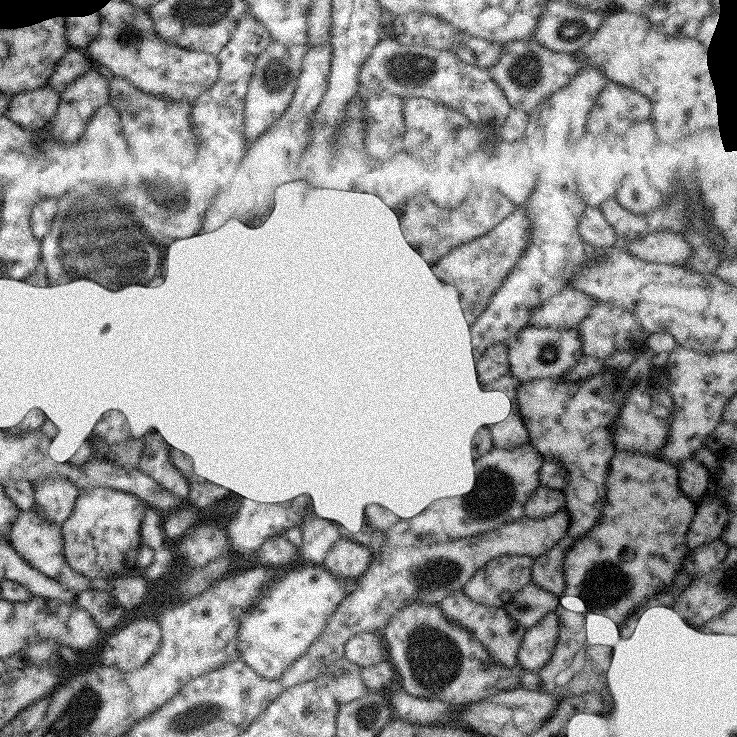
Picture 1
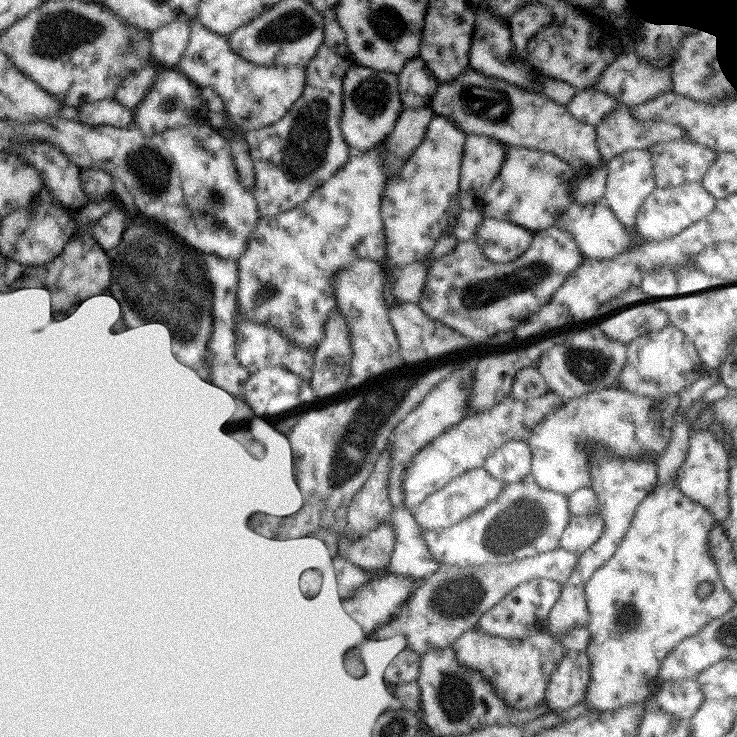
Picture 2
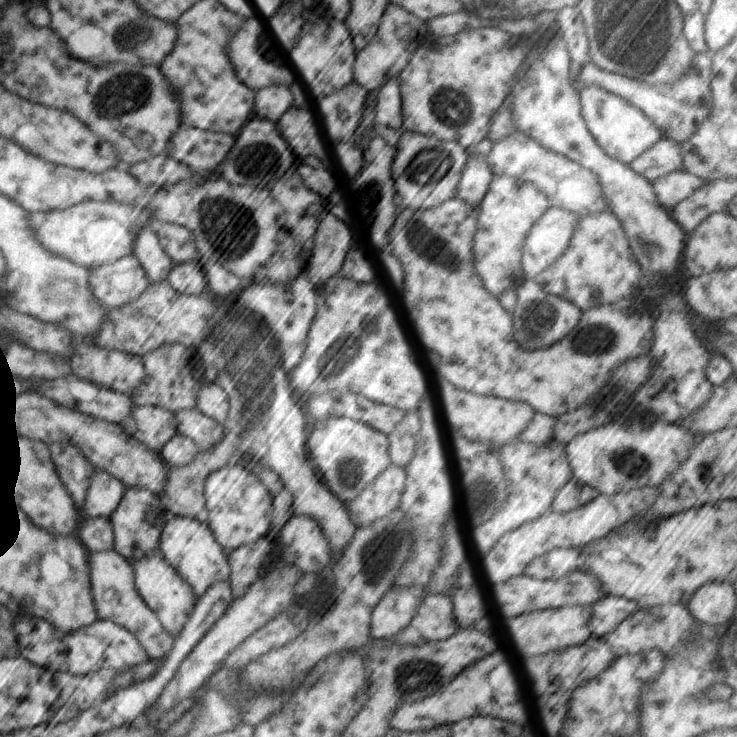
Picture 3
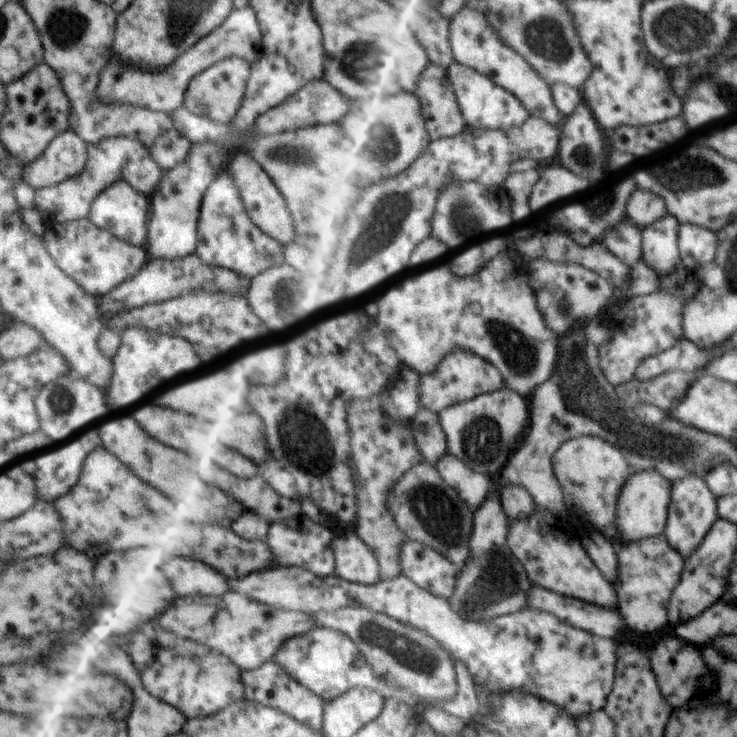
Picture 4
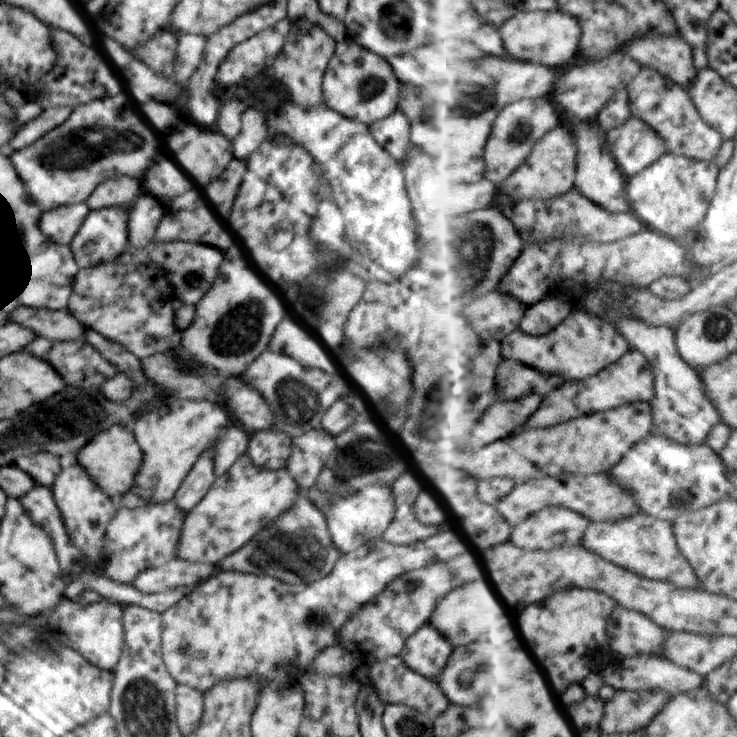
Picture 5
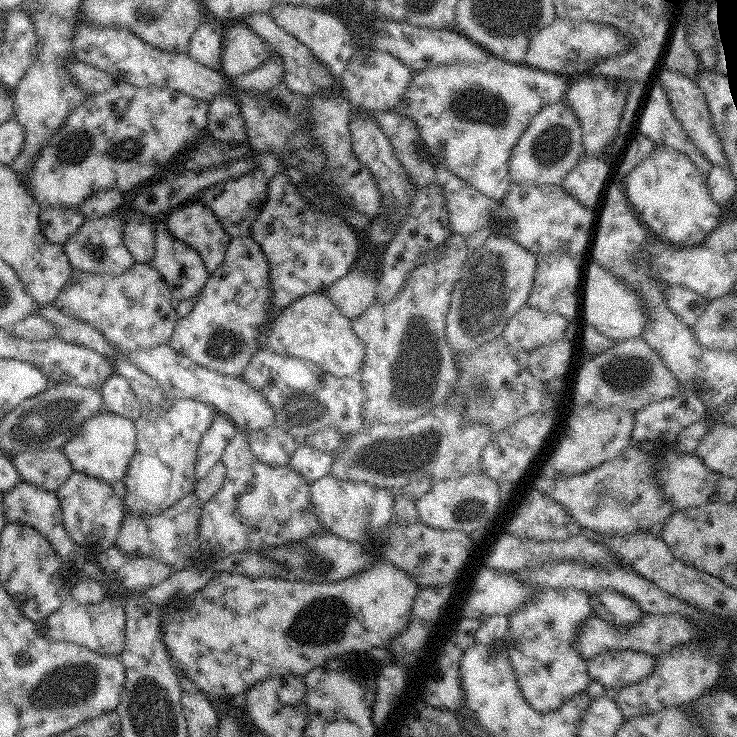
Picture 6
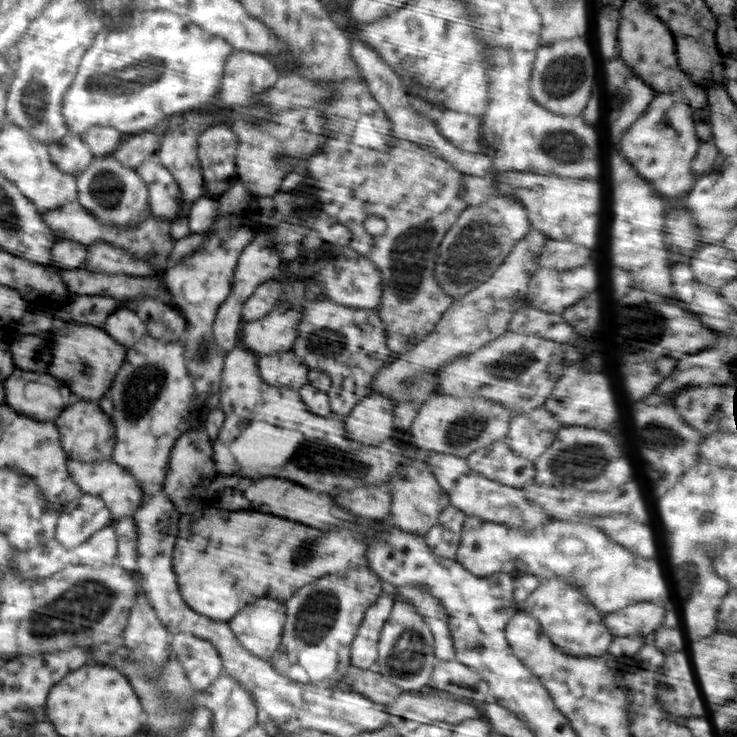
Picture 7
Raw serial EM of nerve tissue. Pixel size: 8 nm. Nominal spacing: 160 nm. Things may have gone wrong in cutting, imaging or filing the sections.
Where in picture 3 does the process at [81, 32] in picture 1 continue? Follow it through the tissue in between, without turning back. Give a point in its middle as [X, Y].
[272, 103]

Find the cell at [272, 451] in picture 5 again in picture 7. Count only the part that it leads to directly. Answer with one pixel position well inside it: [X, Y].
[287, 370]

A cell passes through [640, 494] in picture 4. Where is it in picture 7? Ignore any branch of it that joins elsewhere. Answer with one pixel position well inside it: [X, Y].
[84, 356]

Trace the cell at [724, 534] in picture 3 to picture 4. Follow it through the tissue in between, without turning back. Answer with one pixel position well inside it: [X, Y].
[109, 508]

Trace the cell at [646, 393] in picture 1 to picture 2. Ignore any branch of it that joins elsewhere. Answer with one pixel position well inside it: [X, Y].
[705, 477]

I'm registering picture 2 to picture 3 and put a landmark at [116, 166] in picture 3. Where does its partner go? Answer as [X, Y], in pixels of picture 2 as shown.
[40, 111]

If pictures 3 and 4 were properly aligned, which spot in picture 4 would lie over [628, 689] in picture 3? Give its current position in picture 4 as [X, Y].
[170, 647]

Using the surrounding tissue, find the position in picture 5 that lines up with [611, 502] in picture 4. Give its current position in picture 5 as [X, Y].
[157, 470]

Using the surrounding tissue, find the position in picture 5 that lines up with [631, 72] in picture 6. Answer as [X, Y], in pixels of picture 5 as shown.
[610, 58]

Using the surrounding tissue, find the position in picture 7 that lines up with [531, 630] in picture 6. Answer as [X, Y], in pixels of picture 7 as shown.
[566, 579]

